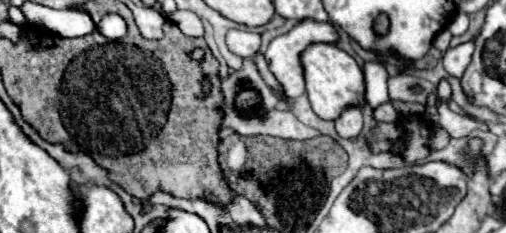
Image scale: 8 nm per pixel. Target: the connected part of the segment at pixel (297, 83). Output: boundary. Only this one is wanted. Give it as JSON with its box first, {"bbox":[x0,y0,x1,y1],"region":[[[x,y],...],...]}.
{"bbox":[266,18,338,98],"region":[[[304,18],[304,22],[298,22],[288,34],[282,34],[274,38],[266,50],[266,60],[272,70],[272,74],[278,78],[278,82],[284,86],[284,92],[288,98],[298,98],[306,92],[304,88],[304,68],[300,66],[300,54],[312,44],[312,42],[324,42],[324,44],[336,44],[338,32],[334,24],[330,22],[312,22],[312,18]]]}

